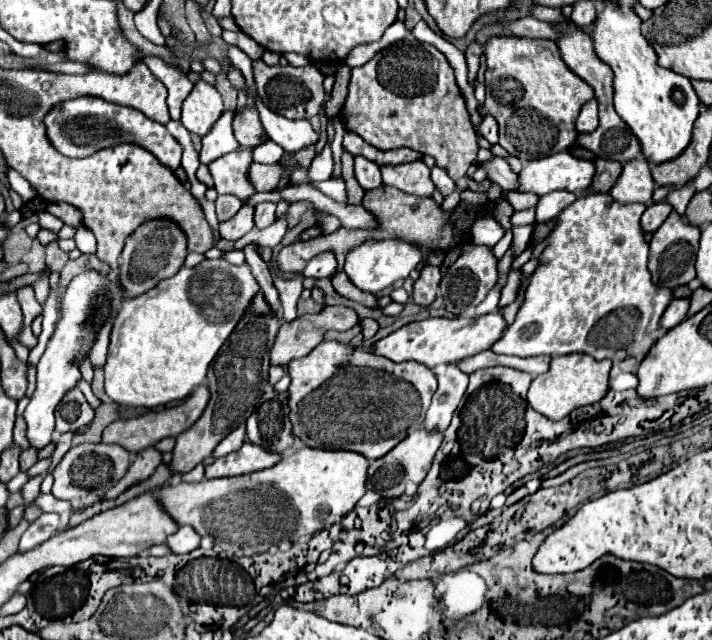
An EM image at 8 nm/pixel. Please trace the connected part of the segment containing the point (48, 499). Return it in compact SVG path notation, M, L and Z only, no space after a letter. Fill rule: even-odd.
M40 494L34 504L40 506L42 512L56 512L56 514L62 514L62 512L70 510L70 502L58 500L58 498L54 498L52 494Z

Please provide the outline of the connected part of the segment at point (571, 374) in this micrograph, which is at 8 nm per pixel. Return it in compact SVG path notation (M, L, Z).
M566 354L552 358L550 370L534 378L530 390L528 390L528 402L530 406L544 414L550 420L562 420L572 410L580 406L594 404L602 400L608 392L608 374L610 374L612 362L610 360L592 360L592 356L586 354Z

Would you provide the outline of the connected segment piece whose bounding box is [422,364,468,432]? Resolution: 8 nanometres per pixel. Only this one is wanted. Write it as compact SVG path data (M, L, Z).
M454 364L446 366L446 372L438 376L438 390L432 396L432 404L426 412L422 428L428 432L444 432L452 420L468 386L468 376Z

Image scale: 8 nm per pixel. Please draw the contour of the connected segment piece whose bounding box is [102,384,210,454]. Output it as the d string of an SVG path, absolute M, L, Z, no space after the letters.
M200 384L190 396L188 400L172 406L172 408L164 408L164 410L158 410L158 412L148 412L148 414L142 414L138 418L128 418L128 420L116 420L114 424L110 424L104 434L102 434L102 442L110 442L110 444L116 444L120 442L122 448L128 448L128 452L136 454L140 452L142 448L146 446L152 446L156 444L158 440L166 438L166 436L178 436L182 434L184 430L188 430L204 412L206 404L210 400L210 392L208 392L208 386L206 384Z

